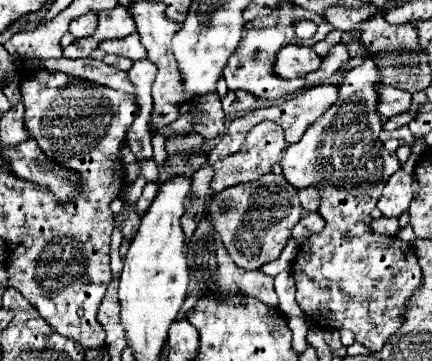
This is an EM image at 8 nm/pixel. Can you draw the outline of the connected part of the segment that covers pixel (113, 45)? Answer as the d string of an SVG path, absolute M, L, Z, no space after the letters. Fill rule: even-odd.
M133 32L131 36L125 36L125 40L103 40L103 44L99 44L99 50L107 52L107 54L127 56L131 60L139 60L139 58L147 56L143 44L139 42L137 32Z

